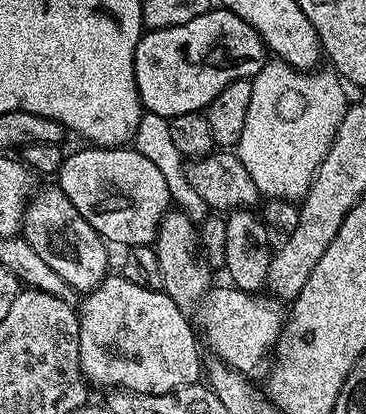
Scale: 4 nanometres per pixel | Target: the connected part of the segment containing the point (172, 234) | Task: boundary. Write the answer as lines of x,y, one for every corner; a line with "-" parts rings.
171,210
162,219
158,227
158,238
152,247
160,262
161,291
166,292
168,298
172,298
172,302
176,302
176,306
183,310
197,309
212,288
212,269
202,253
199,225
190,221
188,213

